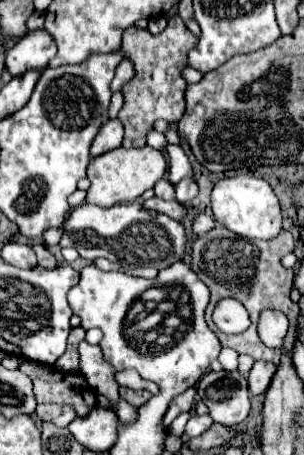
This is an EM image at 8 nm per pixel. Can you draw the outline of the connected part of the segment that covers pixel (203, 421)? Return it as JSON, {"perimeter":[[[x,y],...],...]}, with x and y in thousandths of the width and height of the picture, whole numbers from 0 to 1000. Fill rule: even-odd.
{"perimeter":[[[638,912],[638,916],[625,916],[625,925],[612,930],[605,956],[612,956],[618,965],[651,960],[651,956],[664,956],[671,947],[684,947],[684,938],[691,938],[697,930],[704,930],[704,925],[697,925],[691,912]]]}

